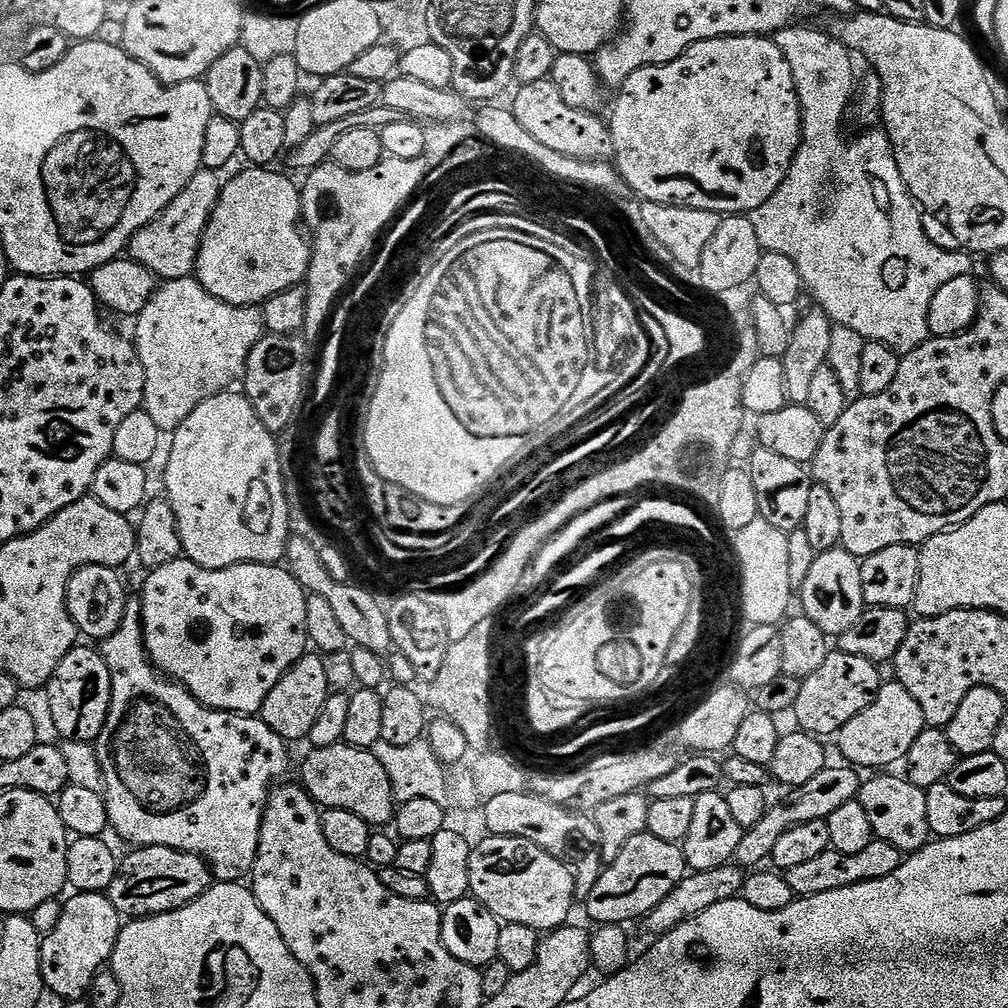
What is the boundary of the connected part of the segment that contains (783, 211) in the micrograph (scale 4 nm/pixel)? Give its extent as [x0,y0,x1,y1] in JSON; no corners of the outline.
[748,25,973,356]

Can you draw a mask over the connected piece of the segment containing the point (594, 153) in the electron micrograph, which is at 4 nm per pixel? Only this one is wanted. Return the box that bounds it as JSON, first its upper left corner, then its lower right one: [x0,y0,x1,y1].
[510,78,612,161]

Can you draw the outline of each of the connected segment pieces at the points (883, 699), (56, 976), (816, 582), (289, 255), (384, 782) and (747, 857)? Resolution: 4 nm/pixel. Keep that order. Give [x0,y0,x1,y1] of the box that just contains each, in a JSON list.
[[838,682,925,770],[40,892,122,1000],[798,548,865,638],[194,166,310,307],[302,743,398,826],[734,767,862,870]]

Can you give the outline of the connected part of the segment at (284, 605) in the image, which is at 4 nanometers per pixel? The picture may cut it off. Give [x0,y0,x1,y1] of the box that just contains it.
[138,558,310,716]

